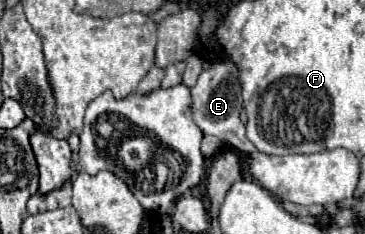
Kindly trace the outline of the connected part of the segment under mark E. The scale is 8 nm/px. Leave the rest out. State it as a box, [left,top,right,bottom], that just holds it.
[190,60,256,154]

